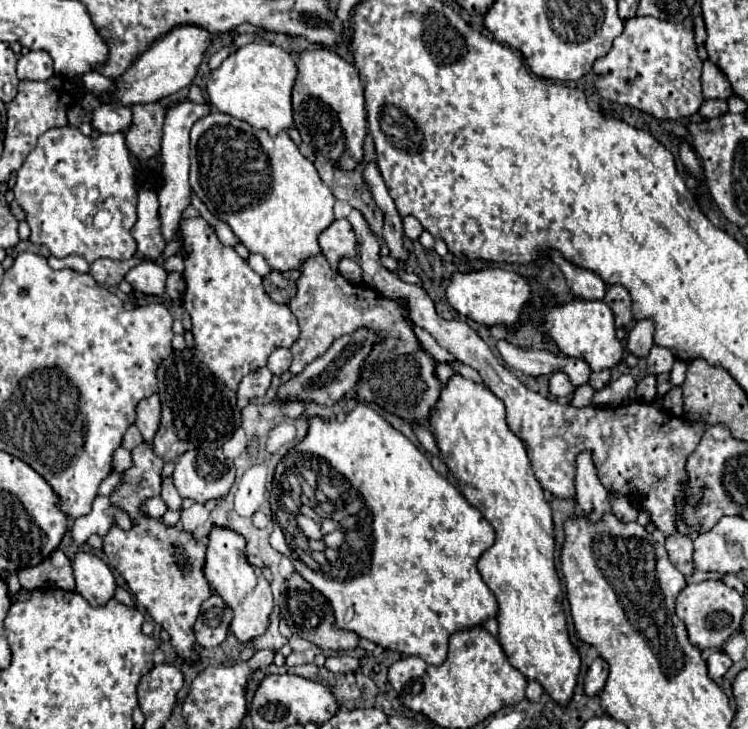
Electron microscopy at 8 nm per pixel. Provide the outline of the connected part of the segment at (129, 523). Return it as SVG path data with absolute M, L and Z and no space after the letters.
M99 495L93 501L91 513L75 519L71 535L73 535L75 545L81 547L91 535L105 537L113 525L117 525L117 527L121 527L121 529L127 531L127 529L131 529L135 525L135 519L129 517L129 513L125 509L113 505L109 497Z

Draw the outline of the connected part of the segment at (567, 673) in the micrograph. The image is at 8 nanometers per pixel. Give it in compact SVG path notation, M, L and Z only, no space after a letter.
M461 375L451 377L451 381L441 391L439 403L433 409L431 427L441 449L441 459L447 463L465 499L477 507L485 519L495 529L495 543L479 559L479 573L487 587L495 593L499 603L499 643L509 659L509 663L519 669L527 679L535 679L551 695L551 699L565 707L575 691L581 657L575 645L569 641L565 613L561 609L563 591L561 581L555 571L555 531L551 507L543 495L543 487L533 475L523 441L509 429L505 421L505 405L487 387L477 385Z

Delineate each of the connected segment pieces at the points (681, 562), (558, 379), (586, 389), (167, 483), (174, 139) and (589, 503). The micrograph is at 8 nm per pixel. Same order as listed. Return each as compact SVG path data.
M675 533L673 537L667 537L665 549L669 553L669 561L683 573L687 579L693 575L693 541L689 537L684 537L681 533Z
M557 371L557 373L551 375L549 391L551 391L553 397L569 397L575 391L575 387L573 387L573 383L569 381L569 377L565 373Z
M585 383L585 385L581 387L581 399L579 399L579 401L575 401L575 395L573 395L571 403L573 403L575 407L585 407L585 405L589 405L589 403L591 403L593 395L595 395L595 389L593 389L591 385L587 385L587 383Z
M171 477L163 479L163 493L161 493L161 497L163 497L163 501L165 501L167 509L171 509L171 511L177 511L177 509L181 509L181 497L179 497L177 489L173 489Z
M185 101L177 107L171 107L165 115L165 127L163 127L163 145L161 145L161 157L163 157L163 187L159 191L159 203L161 203L161 233L165 233L165 241L171 241L179 217L183 209L191 205L191 185L189 185L189 129L193 123L201 117L205 117L211 111L209 105L199 105L193 101Z
M585 451L577 457L577 475L575 475L575 485L577 485L577 505L583 511L583 515L589 521L599 521L605 513L611 511L609 503L609 493L607 489L597 481L597 473L593 469L593 459L591 453Z

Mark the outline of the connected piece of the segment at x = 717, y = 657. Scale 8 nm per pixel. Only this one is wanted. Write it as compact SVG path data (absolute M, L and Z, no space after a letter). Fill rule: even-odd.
M713 651L707 657L707 669L709 669L709 677L713 681L721 681L721 677L725 675L725 671L731 667L731 659L723 653L723 651Z

